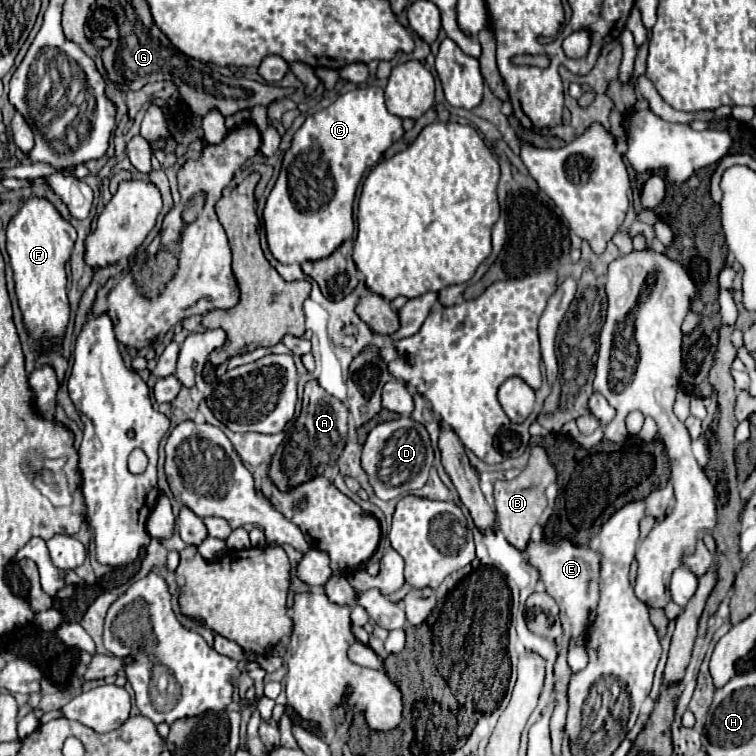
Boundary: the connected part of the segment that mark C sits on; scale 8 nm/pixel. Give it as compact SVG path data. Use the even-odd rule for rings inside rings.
M381 87L349 91L327 109L307 117L283 157L279 179L263 211L273 257L285 265L323 259L349 239L353 235L353 201L359 181L381 159L383 151L401 137L401 119L387 111ZM321 151L329 165L321 167Z

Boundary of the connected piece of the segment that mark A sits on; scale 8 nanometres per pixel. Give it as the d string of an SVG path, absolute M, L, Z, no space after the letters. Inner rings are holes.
M309 381L303 393L301 415L293 423L293 435L289 433L287 439L289 445L283 447L285 457L281 457L281 461L273 461L269 469L271 483L283 493L323 475L337 463L347 441L347 407L339 399L331 397L319 383Z

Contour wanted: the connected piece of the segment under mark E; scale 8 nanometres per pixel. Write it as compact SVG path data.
M559 541L559 543L529 543L523 549L523 555L527 557L527 563L531 563L547 589L547 593L557 601L561 609L561 627L563 627L563 641L567 643L571 639L577 639L583 629L587 627L589 615L597 607L597 579L599 579L599 559L597 551L589 547L577 547L573 543Z

